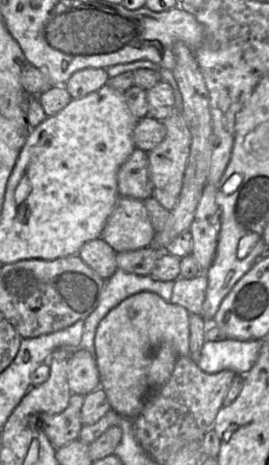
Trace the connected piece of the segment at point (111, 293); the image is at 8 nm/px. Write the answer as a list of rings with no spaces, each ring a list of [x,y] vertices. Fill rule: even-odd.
[[[118,268],[106,280],[97,307],[84,320],[79,348],[87,350],[95,357],[94,339],[97,327],[112,308],[129,296],[142,291],[154,292],[165,301],[170,301],[173,286],[174,281],[160,281],[151,275],[137,275]]]

